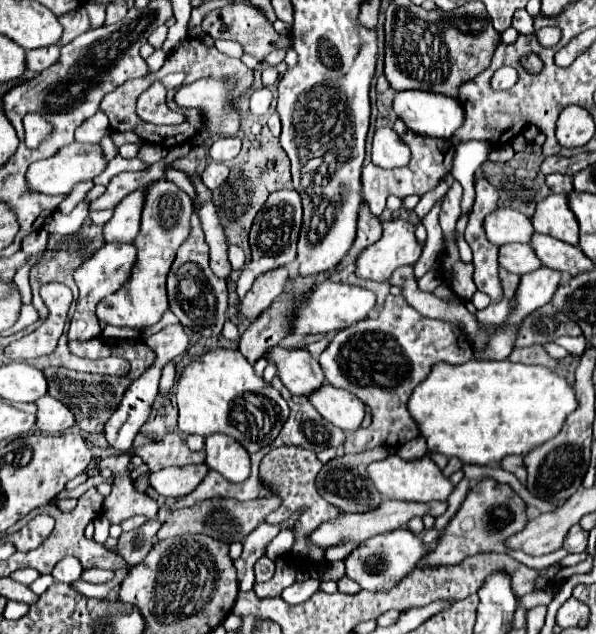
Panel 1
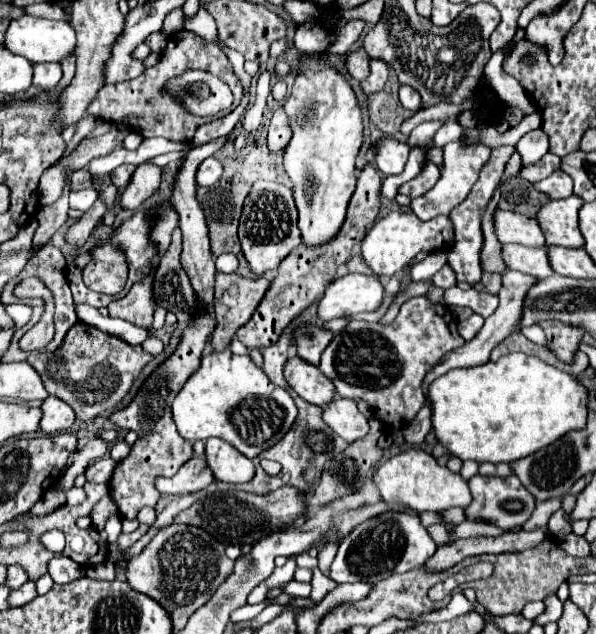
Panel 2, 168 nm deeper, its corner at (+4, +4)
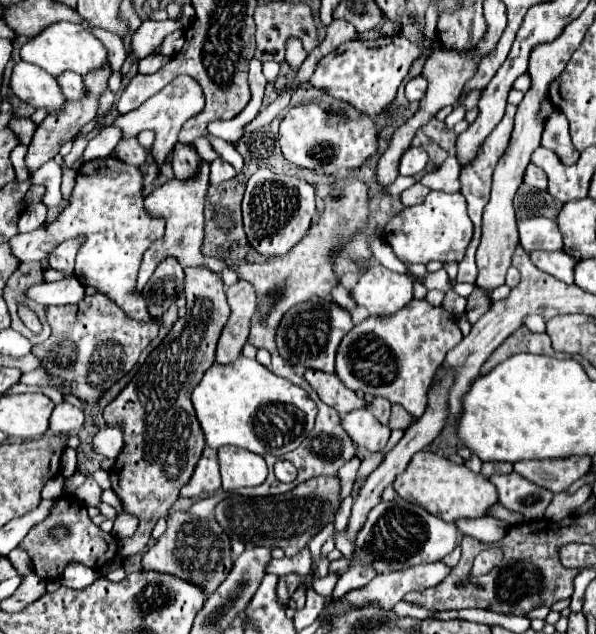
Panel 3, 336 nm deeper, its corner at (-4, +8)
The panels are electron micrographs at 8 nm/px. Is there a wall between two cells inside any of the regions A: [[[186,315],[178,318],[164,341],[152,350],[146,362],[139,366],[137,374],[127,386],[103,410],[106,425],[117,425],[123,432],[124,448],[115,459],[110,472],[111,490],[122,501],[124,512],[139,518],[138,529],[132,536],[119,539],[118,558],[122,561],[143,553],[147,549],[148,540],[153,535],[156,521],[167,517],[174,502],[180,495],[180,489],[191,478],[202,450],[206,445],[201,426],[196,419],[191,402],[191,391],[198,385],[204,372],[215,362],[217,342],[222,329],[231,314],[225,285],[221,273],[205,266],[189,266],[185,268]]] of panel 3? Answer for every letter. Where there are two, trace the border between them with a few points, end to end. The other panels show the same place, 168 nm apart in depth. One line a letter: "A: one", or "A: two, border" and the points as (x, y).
A: one

